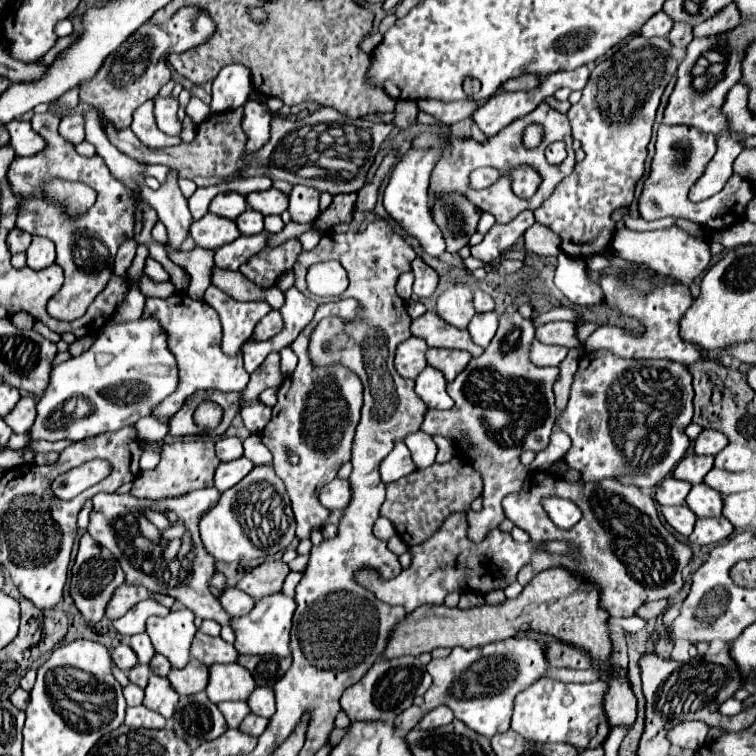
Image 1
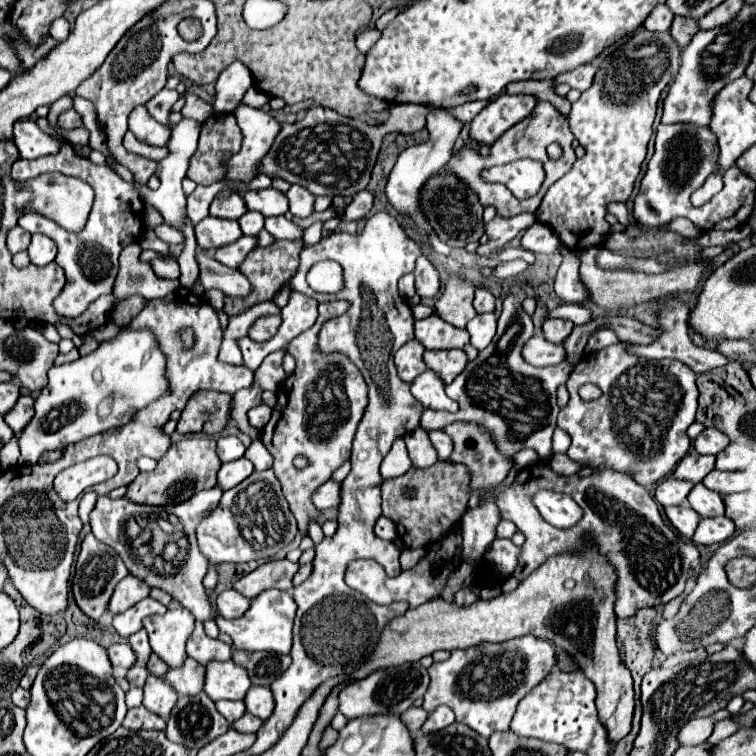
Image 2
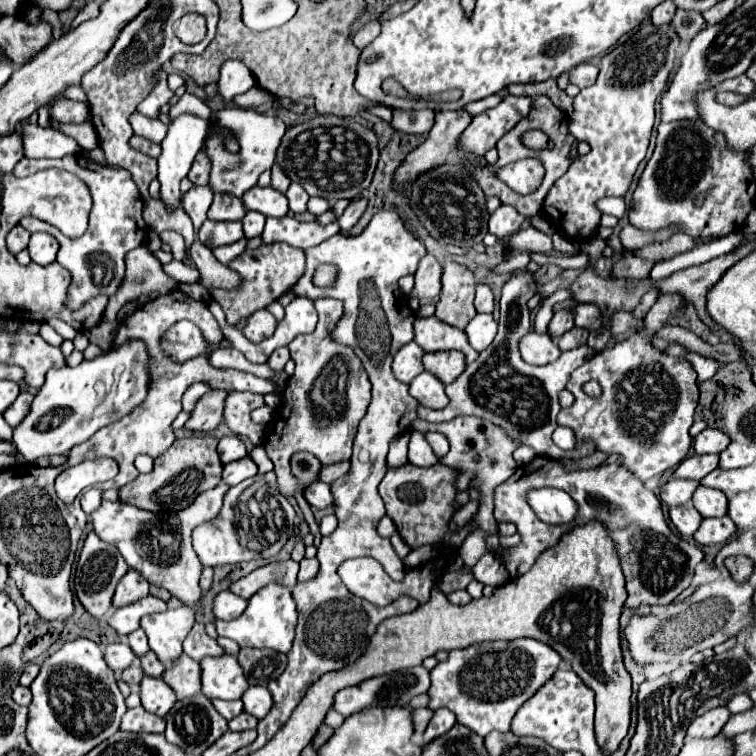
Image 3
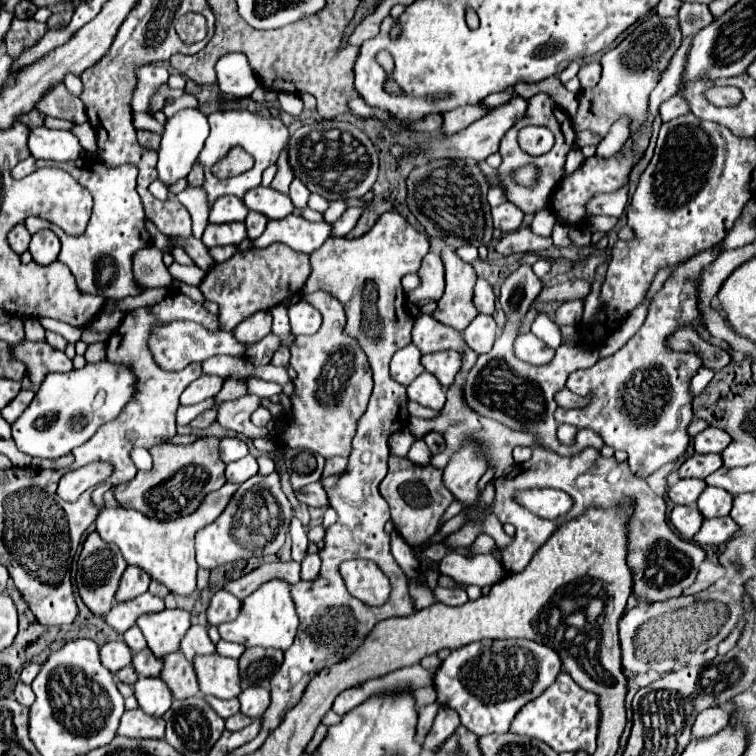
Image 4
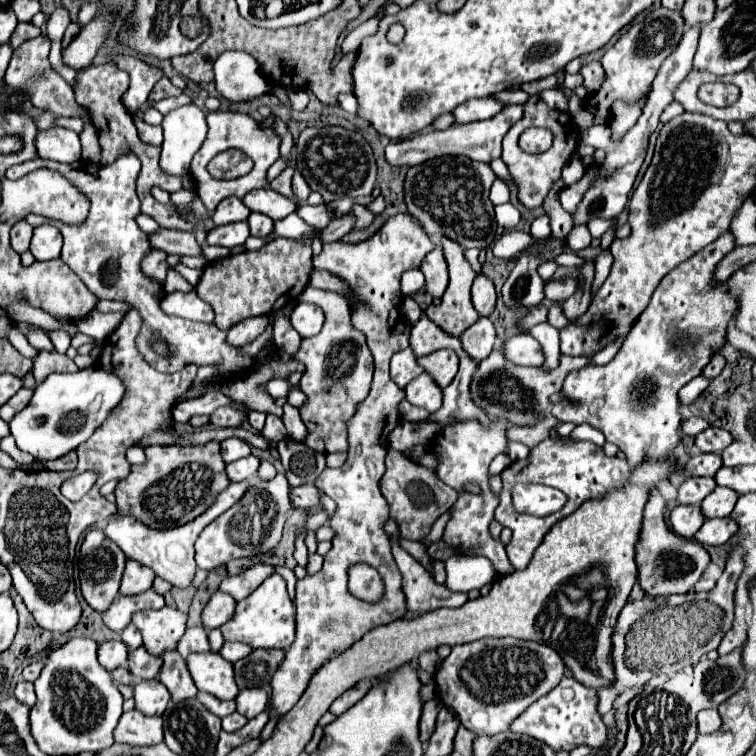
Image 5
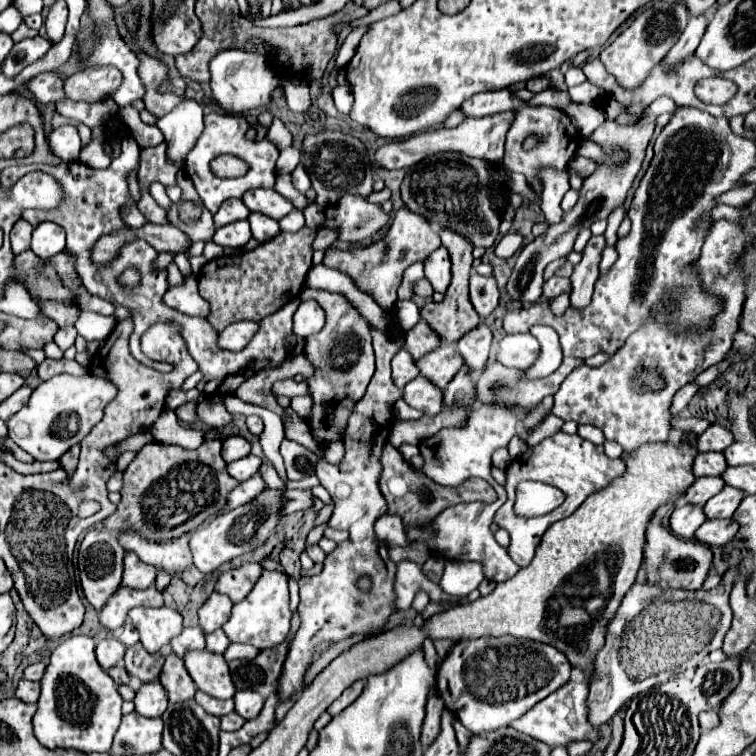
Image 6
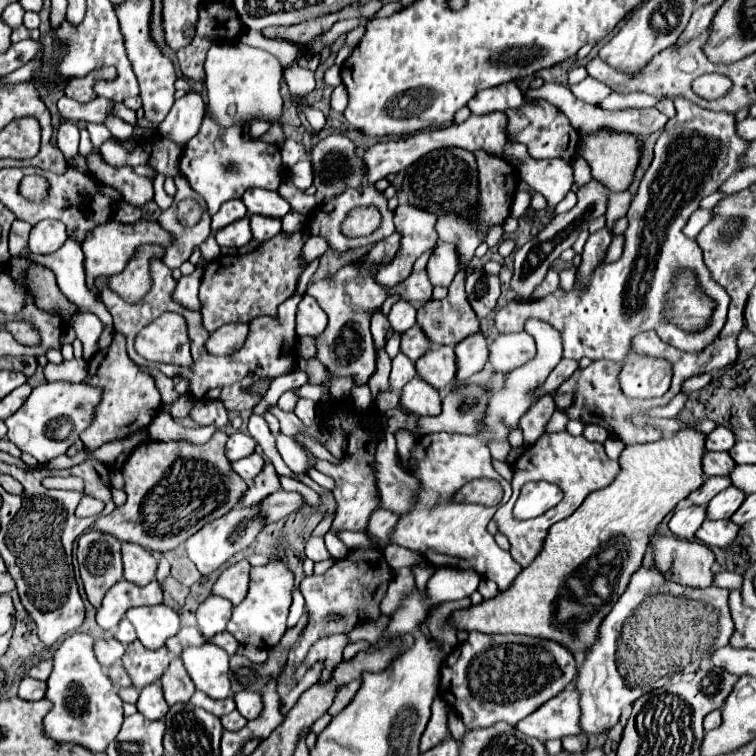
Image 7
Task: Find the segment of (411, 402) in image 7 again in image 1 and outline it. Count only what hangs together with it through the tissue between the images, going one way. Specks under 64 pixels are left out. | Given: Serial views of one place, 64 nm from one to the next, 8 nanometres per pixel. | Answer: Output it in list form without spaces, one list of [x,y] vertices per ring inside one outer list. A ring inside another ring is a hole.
[[[426,366],[418,378],[416,378],[416,386],[414,392],[418,394],[418,398],[428,406],[428,408],[440,408],[440,410],[448,410],[454,406],[454,400],[446,394],[446,380],[444,376],[432,368]]]

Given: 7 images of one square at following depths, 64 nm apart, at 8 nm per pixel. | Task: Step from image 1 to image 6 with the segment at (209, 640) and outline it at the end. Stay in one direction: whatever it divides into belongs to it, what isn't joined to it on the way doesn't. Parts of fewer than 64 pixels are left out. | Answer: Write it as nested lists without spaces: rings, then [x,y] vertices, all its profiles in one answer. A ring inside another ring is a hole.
[[[196,626],[196,628],[184,628],[180,636],[170,640],[170,648],[176,656],[184,656],[188,650],[204,650],[206,642],[204,642],[204,632]]]

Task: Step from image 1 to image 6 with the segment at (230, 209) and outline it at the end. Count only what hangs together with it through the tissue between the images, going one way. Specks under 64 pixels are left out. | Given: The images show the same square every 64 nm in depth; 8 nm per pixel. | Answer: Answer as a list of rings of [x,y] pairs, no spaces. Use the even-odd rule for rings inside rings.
[[[230,198],[230,200],[222,202],[220,210],[214,214],[214,226],[222,228],[226,224],[232,224],[232,222],[238,222],[238,220],[246,220],[248,214],[250,214],[250,210],[244,206],[242,200]]]

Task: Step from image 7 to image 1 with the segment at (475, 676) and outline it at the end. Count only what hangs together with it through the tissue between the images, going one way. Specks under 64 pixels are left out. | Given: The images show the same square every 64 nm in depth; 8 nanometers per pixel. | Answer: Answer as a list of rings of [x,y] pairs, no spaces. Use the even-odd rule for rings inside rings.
[[[508,638],[502,642],[492,642],[480,648],[454,648],[448,658],[432,660],[428,672],[432,676],[432,686],[424,694],[426,710],[440,704],[452,708],[456,720],[462,720],[474,732],[492,738],[498,732],[510,728],[514,698],[540,680],[548,670],[546,646],[532,638]]]

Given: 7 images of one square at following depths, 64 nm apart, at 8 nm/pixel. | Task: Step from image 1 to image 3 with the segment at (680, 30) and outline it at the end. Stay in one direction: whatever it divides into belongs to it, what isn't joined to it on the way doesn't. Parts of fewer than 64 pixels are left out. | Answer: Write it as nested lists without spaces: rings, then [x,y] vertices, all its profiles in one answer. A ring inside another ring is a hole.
[[[680,8],[676,12],[674,20],[672,20],[672,26],[676,28],[678,36],[684,42],[688,42],[688,40],[692,40],[692,36],[696,36],[696,32],[700,32],[702,28],[706,28],[708,24],[706,24],[706,20],[702,18],[700,12],[688,12],[688,10]]]

